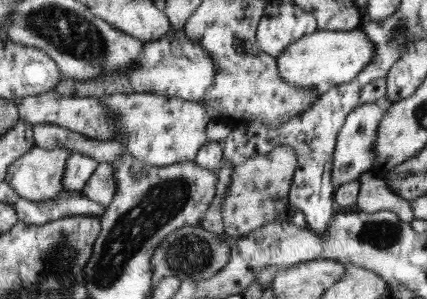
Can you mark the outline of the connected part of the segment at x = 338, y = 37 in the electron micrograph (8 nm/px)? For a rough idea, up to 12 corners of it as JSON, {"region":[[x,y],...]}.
{"region":[[363,29],[316,31],[276,57],[291,86],[346,84],[372,62]]}

